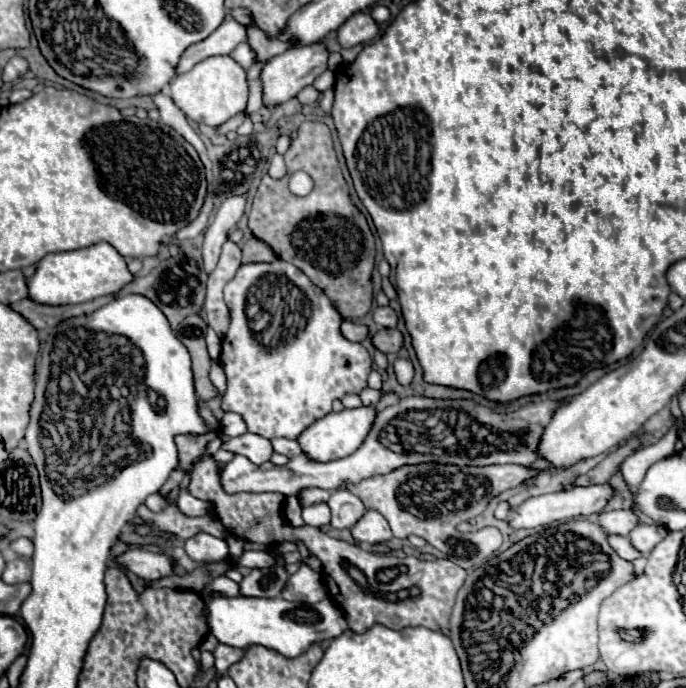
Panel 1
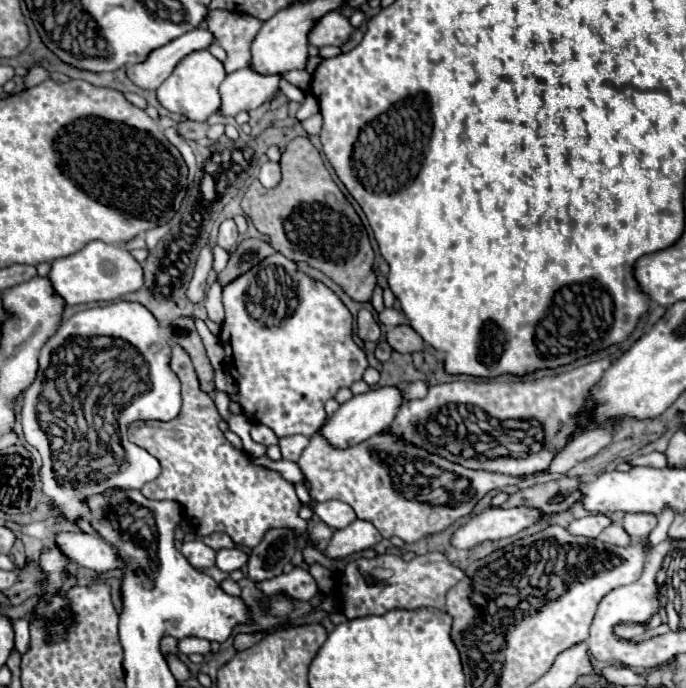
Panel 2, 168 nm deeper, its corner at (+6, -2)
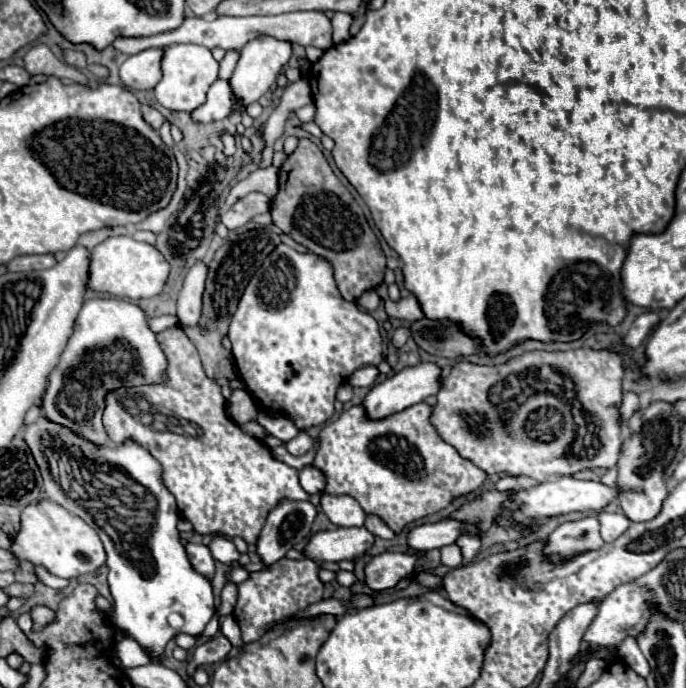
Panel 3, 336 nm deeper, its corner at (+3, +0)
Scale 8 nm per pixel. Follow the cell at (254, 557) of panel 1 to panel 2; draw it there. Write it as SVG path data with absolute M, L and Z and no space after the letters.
M220 549L216 555L216 567L230 573L234 569L242 569L248 563L248 555L240 549Z

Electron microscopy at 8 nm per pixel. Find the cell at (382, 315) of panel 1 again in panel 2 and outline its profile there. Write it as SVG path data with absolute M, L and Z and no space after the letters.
M386 307L382 313L378 313L378 321L380 321L382 325L386 325L386 327L396 327L396 325L406 323L406 317L404 317L400 311Z

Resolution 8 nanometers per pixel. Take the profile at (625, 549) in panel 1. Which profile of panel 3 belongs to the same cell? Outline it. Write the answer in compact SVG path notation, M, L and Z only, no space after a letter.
M601 511L599 513L599 523L601 523L601 537L611 543L615 541L619 535L623 535L623 531L627 531L627 527L631 525L631 521L625 515L619 513L607 513Z

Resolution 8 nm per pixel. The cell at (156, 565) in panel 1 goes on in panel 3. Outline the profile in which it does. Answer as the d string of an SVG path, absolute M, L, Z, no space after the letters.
M41 499L39 503L31 503L21 509L21 529L11 539L11 551L19 559L45 567L49 573L65 579L93 573L105 565L105 549L97 531L81 517L49 499Z

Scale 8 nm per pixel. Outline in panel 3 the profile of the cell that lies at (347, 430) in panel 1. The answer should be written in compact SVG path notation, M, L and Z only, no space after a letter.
M419 363L413 367L401 369L393 377L387 377L383 383L377 383L369 391L369 395L363 399L363 405L371 419L383 419L383 417L403 411L415 403L421 403L431 395L437 395L439 389L441 389L441 367L437 363Z

